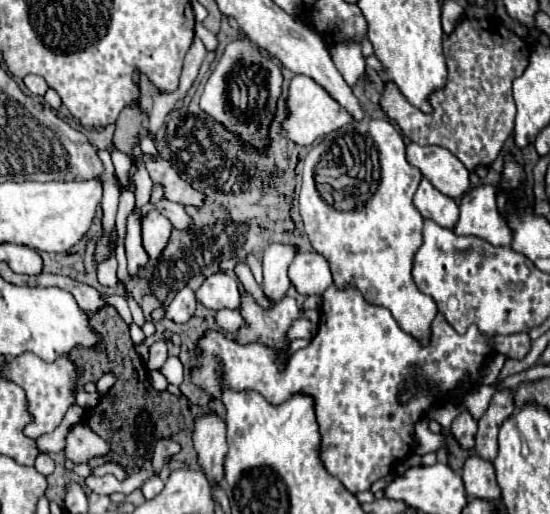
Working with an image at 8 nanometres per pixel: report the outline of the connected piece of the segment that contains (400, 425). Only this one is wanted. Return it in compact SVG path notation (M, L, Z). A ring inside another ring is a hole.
M332 284L322 294L322 314L320 314L320 326L318 326L316 336L312 338L312 342L306 348L302 348L290 356L290 364L286 370L278 370L278 364L276 364L278 354L274 348L264 346L260 342L240 344L240 342L224 336L218 330L206 330L196 346L196 362L190 370L190 380L196 388L206 392L214 400L220 400L224 390L256 390L274 406L284 404L294 394L310 396L314 400L316 422L320 428L320 460L322 460L324 468L328 470L328 474L338 478L346 490L356 494L356 492L368 490L372 486L372 482L388 476L398 466L398 458L404 460L410 454L412 442L414 442L414 424L426 414L426 410L432 404L442 402L442 394L446 390L460 386L464 374L470 372L474 378L474 382L470 380L466 384L466 388L478 386L480 368L486 364L490 346L492 346L492 350L506 354L508 358L520 360L530 350L530 338L528 338L528 334L488 338L488 336L482 336L474 326L466 334L458 334L444 320L444 316L438 314L432 324L430 344L420 346L410 334L406 334L398 326L398 322L394 320L390 310L368 304L356 288L338 290ZM412 364L418 368L410 370ZM414 372L424 374L424 378L428 380L430 388L436 390L436 394L422 394L420 390L414 390L416 394L414 394L412 402L408 402L406 406L400 406L396 402L396 394L398 394L400 386L406 386L406 382L412 382L410 376Z

